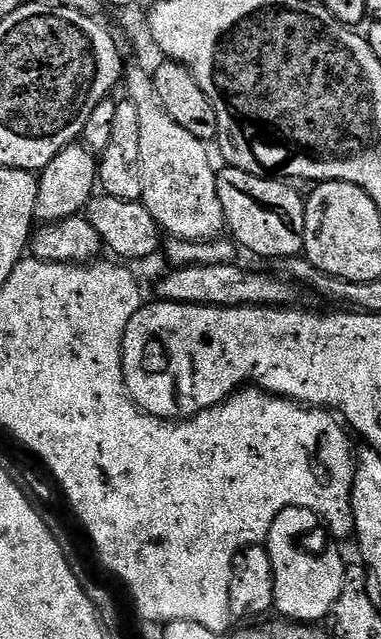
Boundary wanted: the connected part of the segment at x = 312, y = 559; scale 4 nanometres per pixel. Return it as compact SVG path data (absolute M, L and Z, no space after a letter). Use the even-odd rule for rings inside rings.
M288 507L276 515L265 546L272 559L272 575L274 576L274 609L283 618L299 623L322 623L329 618L336 599L340 599L340 591L344 587L347 562L336 550L327 553L309 553L298 546L297 537L310 533L320 525L320 518L304 507Z

